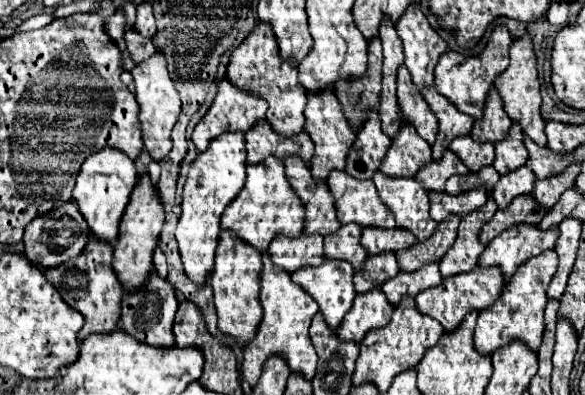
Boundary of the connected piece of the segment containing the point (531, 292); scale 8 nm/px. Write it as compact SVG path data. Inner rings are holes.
M547 250L537 258L529 258L521 270L513 276L513 282L503 288L501 298L487 310L481 312L477 318L475 328L475 346L477 352L483 356L491 356L499 348L507 346L513 340L527 344L529 350L537 352L541 338L543 338L543 310L547 306L547 286L557 272L557 252Z

